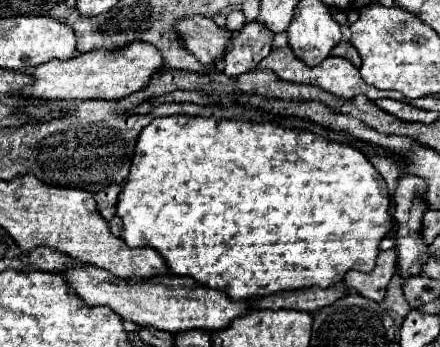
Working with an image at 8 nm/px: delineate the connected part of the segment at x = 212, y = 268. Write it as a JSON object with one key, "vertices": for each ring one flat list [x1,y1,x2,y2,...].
{"vertices":[[174,114,166,118,154,118,138,136,136,152,132,158,130,174,124,182,124,188,118,196,116,214,122,218,122,238,132,248,150,246,160,252,168,270,178,276,192,276,198,284,222,290,232,300,248,300,256,296,266,296,280,290,302,290,310,286,328,288,344,278,348,270,370,272,376,266,378,244,386,238,394,220,390,216,390,196,384,184,384,178,368,162,368,158,354,146,330,140,328,136,318,136,308,130,284,128,272,122,254,122,238,118,204,118,204,116,186,116]]}

